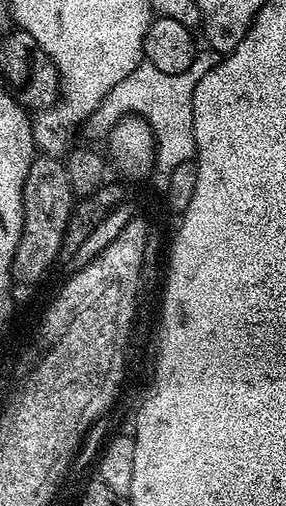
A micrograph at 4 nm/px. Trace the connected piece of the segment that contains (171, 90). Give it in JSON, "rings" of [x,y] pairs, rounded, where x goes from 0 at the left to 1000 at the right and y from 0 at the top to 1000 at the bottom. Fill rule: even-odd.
{"rings":[[[717,91],[692,101],[675,128],[640,146],[570,146],[570,138],[542,138],[542,130],[514,123],[483,126],[472,138],[458,138],[458,146],[444,146],[444,154],[430,154],[430,162],[416,162],[367,188],[360,202],[346,202],[336,217],[304,231],[290,247],[294,259],[304,257],[332,275],[364,279],[437,227],[490,229],[535,261],[542,316],[552,326],[601,328],[664,318],[685,298],[671,227],[675,172],[720,138],[745,134],[769,119],[766,103]]]}

